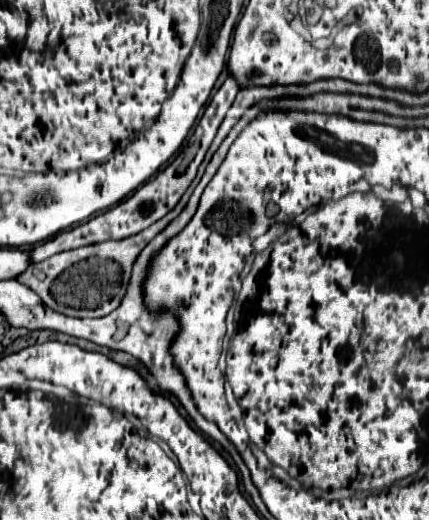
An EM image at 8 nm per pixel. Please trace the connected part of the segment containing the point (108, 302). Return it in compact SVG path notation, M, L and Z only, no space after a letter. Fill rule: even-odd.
M182 196L182 200L158 222L154 222L152 226L148 226L146 230L122 238L122 240L108 240L102 244L94 244L94 246L82 246L76 250L68 250L66 254L56 254L52 258L46 258L46 262L38 262L38 264L30 264L22 274L18 274L18 282L22 282L24 286L30 286L30 290L34 290L42 304L48 306L50 310L56 310L60 314L66 316L74 316L74 318L100 318L110 314L114 308L118 308L124 292L126 292L126 282L128 282L128 274L132 268L134 258L140 254L140 250L172 220L180 214L180 210L184 208L188 196ZM80 262L86 262L86 266L78 266ZM66 276L64 280L68 282L60 282L58 280Z

